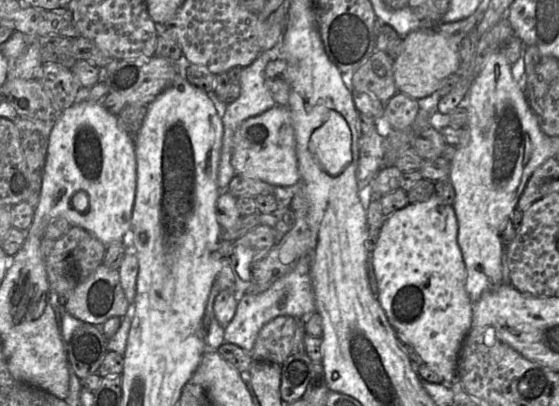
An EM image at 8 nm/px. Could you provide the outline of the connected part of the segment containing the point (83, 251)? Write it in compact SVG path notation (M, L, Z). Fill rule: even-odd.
M71 226L69 231L55 240L48 257L45 258L45 269L48 278L49 291L57 295L63 305L69 293L86 280L103 264L106 245L85 229Z

